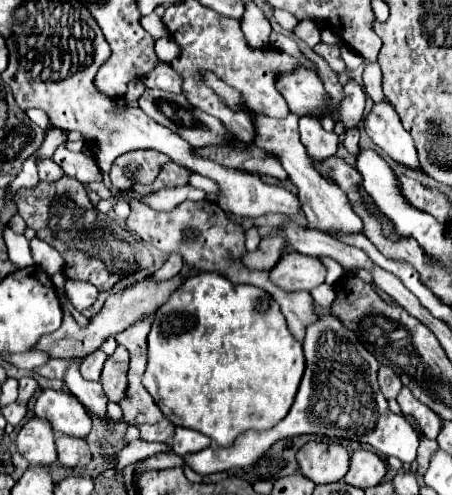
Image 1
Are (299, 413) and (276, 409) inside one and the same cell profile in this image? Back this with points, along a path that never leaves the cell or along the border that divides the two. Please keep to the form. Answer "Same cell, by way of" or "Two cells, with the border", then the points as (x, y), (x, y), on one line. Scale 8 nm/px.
Two cells, with the border (244, 432), (270, 429), (270, 427), (274, 427), (274, 425), (282, 421), (294, 402), (303, 374)

